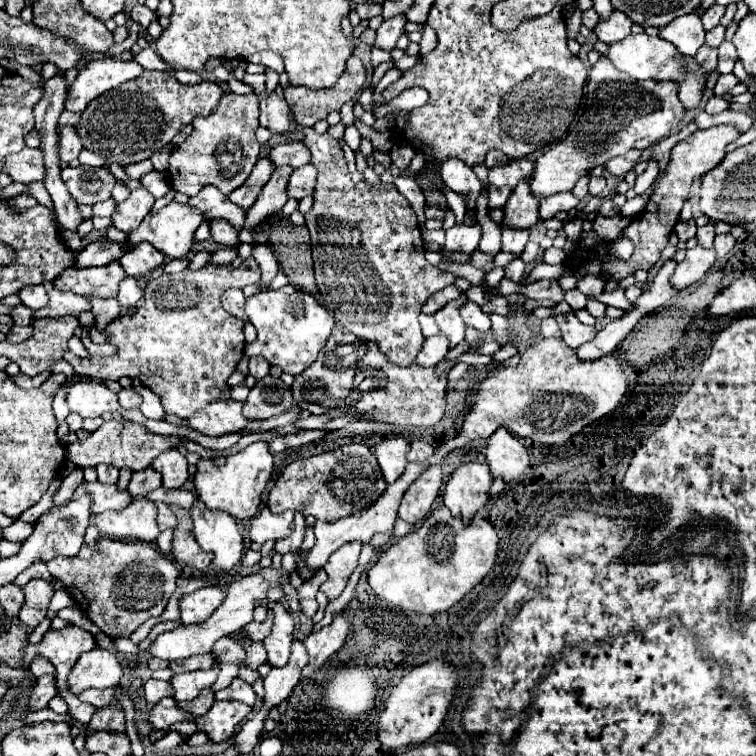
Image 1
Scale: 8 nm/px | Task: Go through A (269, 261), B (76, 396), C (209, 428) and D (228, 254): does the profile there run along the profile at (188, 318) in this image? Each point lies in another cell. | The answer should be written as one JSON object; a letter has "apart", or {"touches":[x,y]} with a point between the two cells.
{"A":{"touches":[258,267]},"B":{"touches":[72,385]},"C":{"touches":[198,410]},"D":{"touches":[219,263]}}

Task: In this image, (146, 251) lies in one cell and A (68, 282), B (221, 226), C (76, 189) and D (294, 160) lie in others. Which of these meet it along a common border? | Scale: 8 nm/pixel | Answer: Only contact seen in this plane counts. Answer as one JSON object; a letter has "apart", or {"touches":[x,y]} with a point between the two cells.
{"A":{"touches":[122,268]},"B":"apart","C":"apart","D":"apart"}

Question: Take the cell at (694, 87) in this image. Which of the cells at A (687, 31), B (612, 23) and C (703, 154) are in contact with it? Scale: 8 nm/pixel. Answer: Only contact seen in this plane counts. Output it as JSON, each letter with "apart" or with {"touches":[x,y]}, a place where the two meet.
{"A":{"touches":[675,47]},"B":{"touches":[620,39]},"C":"apart"}

